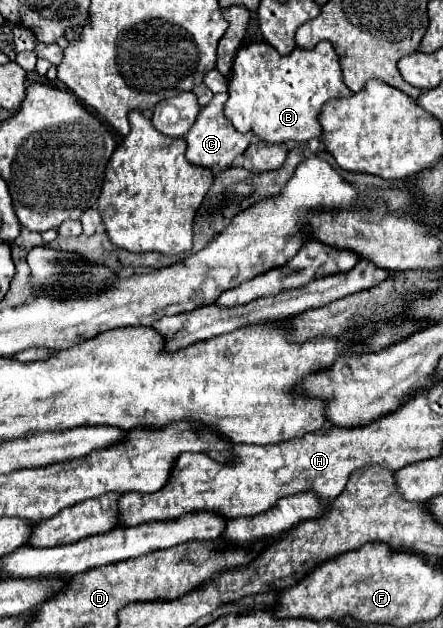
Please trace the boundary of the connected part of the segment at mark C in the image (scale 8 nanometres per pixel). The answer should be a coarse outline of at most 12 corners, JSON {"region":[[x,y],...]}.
{"region":[[215,94],[187,132],[187,160],[229,168],[251,144]]}

